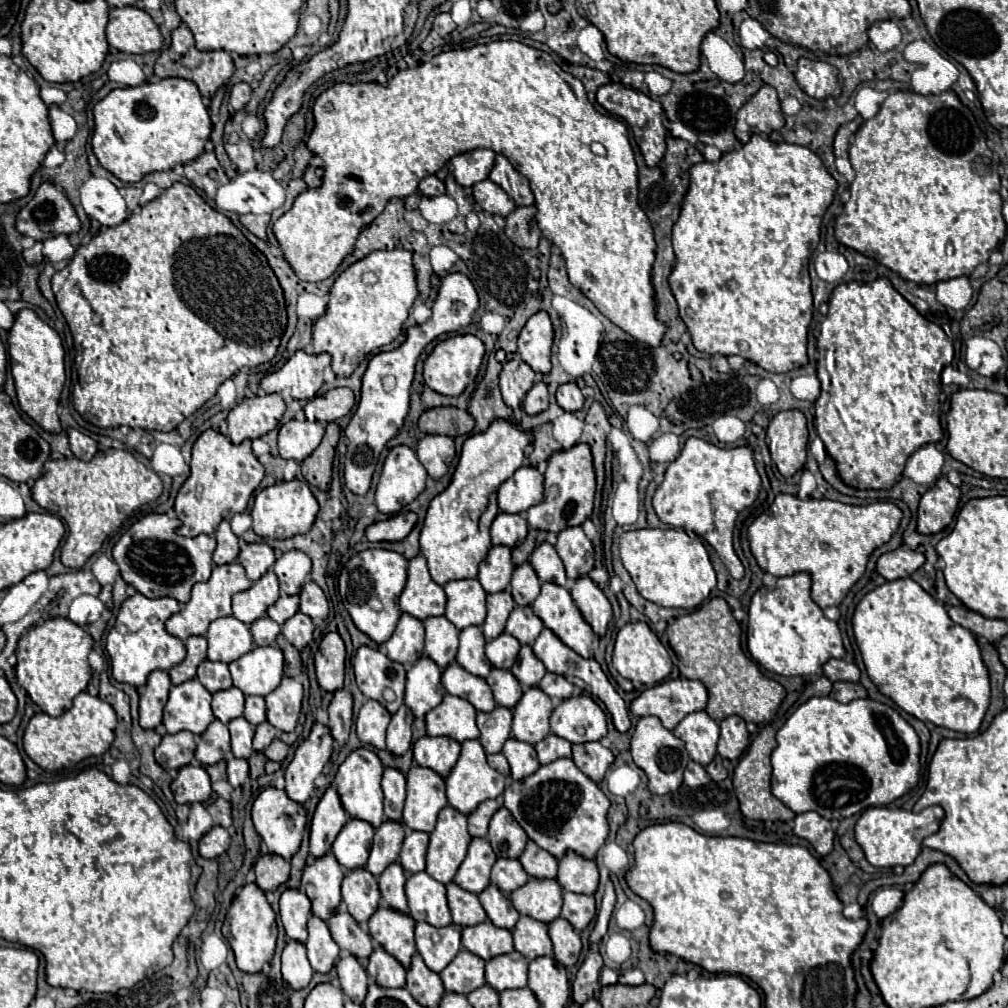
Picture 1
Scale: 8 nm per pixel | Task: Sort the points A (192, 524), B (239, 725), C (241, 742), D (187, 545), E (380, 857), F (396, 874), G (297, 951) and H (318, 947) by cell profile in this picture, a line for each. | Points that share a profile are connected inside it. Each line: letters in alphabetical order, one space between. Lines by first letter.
A
B C
D
E
F
G
H

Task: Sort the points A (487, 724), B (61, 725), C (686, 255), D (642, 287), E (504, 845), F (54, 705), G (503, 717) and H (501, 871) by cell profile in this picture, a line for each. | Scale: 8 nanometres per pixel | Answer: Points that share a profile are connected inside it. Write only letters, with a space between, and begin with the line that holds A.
A G
B
C
D
E
F
H

